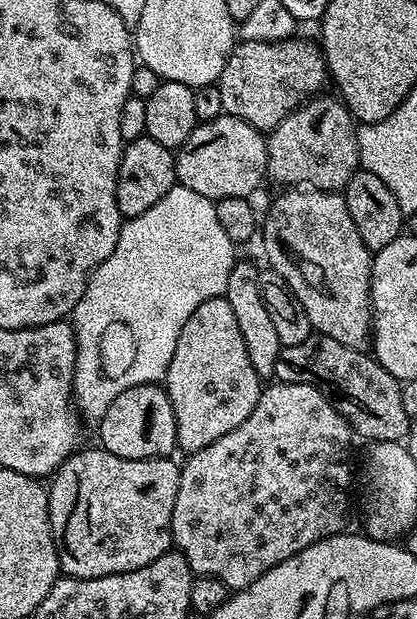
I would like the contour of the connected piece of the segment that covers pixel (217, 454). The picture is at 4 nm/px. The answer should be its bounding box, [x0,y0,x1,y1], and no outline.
[171,381,353,589]

